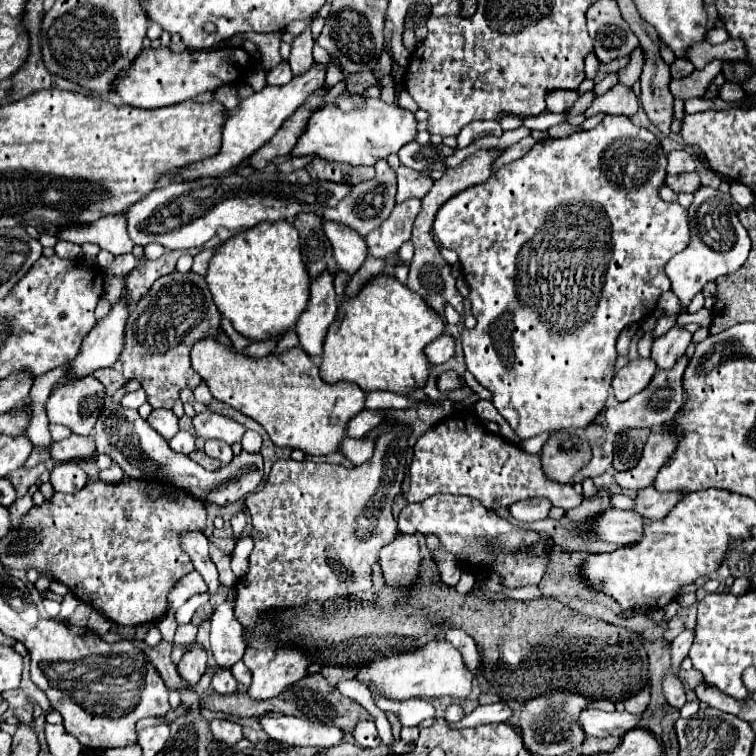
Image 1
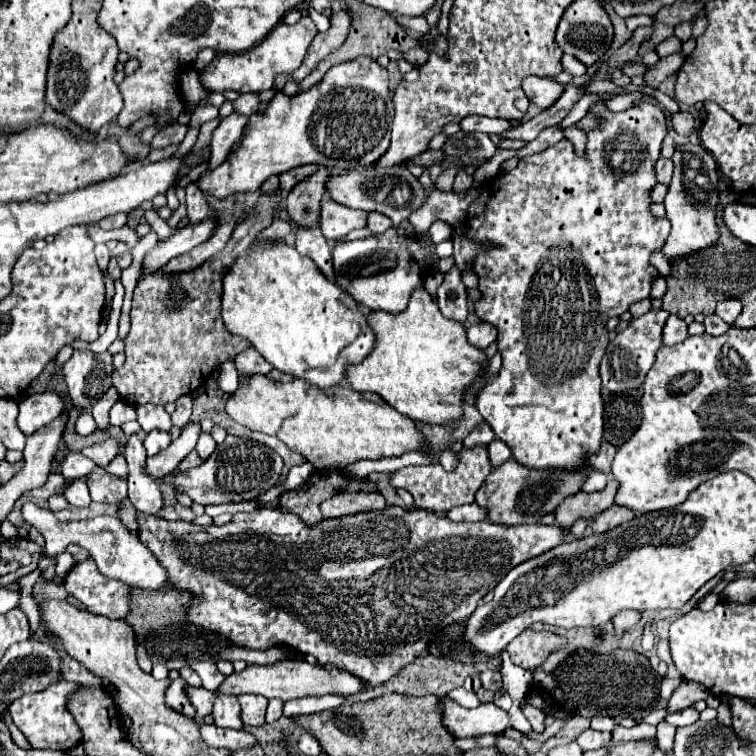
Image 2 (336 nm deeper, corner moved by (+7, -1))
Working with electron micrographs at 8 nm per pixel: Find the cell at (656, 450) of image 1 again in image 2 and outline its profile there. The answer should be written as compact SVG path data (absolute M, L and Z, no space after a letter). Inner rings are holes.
M611 479L603 491L597 491L597 493L579 491L579 493L567 497L555 509L557 525L561 525L561 529L571 529L571 525L577 519L591 519L591 517L603 513L605 509L609 509L613 505L613 497L617 493L617 487L619 487L617 481Z

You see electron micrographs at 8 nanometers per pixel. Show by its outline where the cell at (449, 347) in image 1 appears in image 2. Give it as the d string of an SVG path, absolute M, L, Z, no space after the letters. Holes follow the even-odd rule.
M481 323L481 325L471 325L467 329L467 339L471 345L487 349L495 339L497 339L497 329L489 323Z

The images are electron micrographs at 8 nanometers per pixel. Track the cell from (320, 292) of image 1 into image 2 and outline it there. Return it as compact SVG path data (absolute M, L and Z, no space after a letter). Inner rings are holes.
M313 225L309 229L297 229L295 249L301 255L311 257L315 261L315 265L325 273L325 277L331 279L331 281L335 281L333 263L331 263L331 245L323 237L323 233L321 233L321 229L317 225Z

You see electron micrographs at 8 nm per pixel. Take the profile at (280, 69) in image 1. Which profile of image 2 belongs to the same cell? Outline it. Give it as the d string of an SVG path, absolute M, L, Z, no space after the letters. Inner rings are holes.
M249 93L249 95L239 95L239 99L233 101L233 111L241 113L241 115L253 115L259 109L259 97L257 93Z

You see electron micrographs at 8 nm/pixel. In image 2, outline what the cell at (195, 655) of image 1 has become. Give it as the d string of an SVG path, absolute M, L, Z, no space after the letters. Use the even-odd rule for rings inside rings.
M181 677L175 679L175 681L169 685L167 693L165 693L165 701L167 701L167 705L169 705L171 709L177 709L177 713L195 719L195 709L193 709L193 705L189 703L189 699L187 699L187 695L185 695L183 689L185 689L185 681L183 681Z

